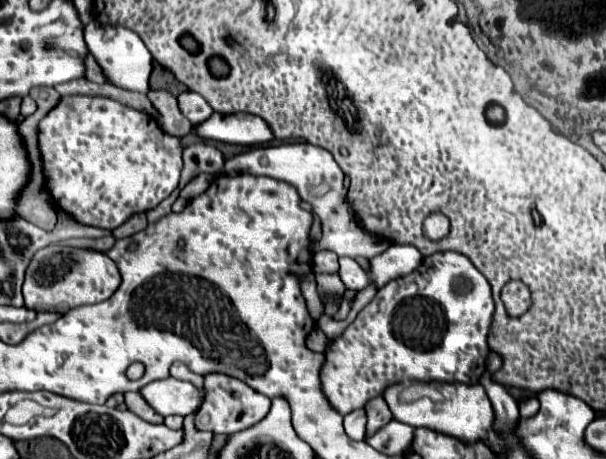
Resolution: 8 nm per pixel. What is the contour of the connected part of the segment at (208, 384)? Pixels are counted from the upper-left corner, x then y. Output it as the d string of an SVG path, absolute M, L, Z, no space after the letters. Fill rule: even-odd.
M220 372L206 374L204 388L210 392L210 396L206 396L202 408L198 410L198 414L194 418L194 424L198 430L208 430L212 434L234 434L234 432L254 426L270 410L270 398L266 398L264 394L246 386L246 382L236 380L228 374L220 374Z

